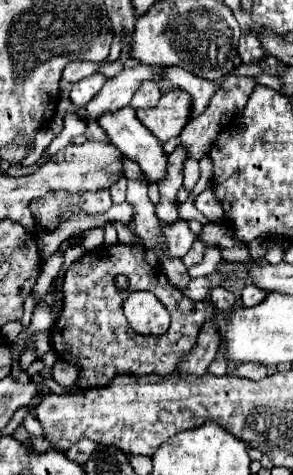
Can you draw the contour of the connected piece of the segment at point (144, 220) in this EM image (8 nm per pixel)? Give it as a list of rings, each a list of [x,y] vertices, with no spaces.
[[[128,179],[126,199],[136,207],[136,215],[128,227],[142,237],[144,245],[148,249],[162,251],[168,259],[182,259],[196,239],[188,223],[162,223],[156,215],[156,205],[148,199],[148,183],[144,179]]]

